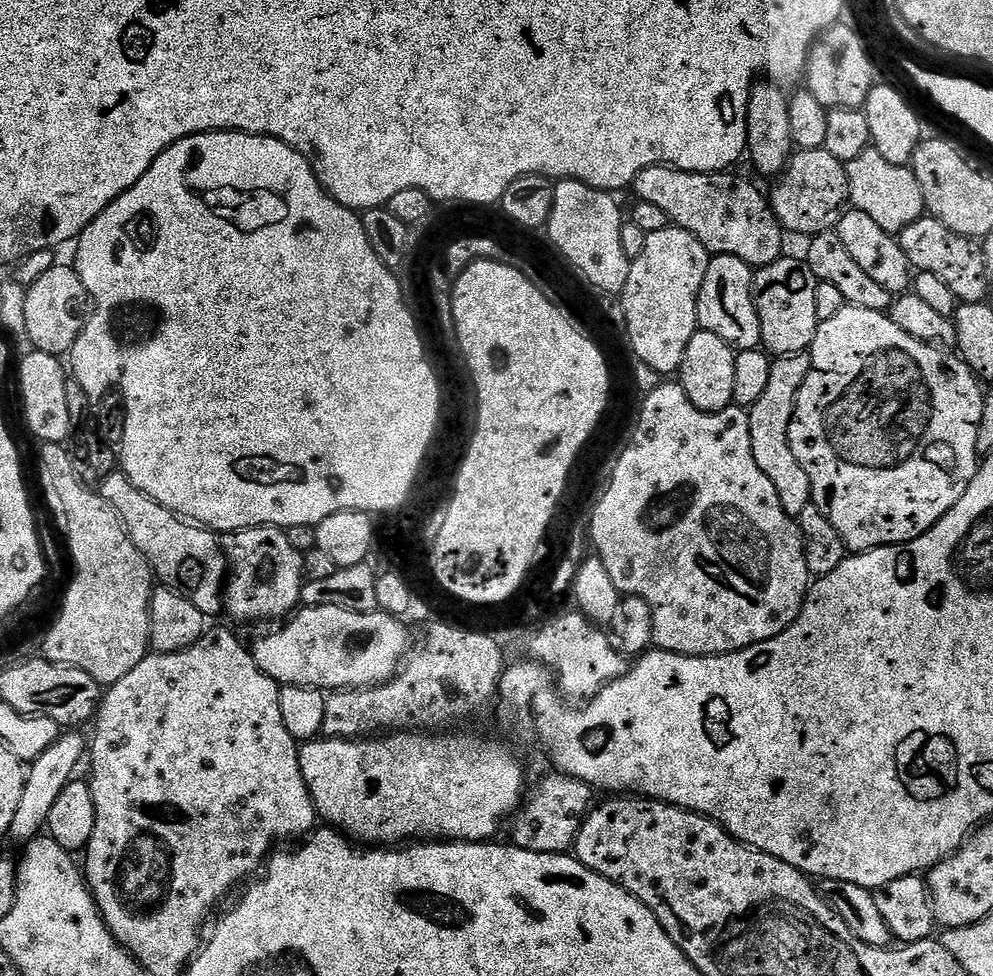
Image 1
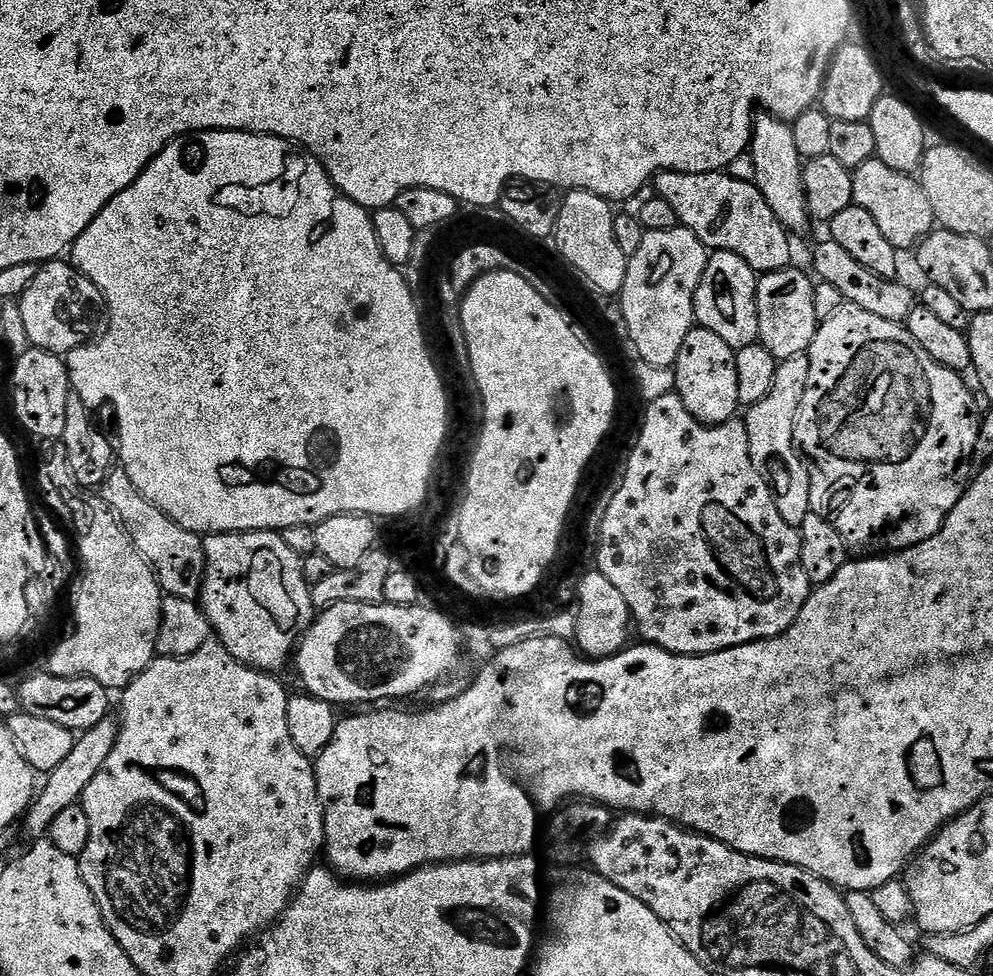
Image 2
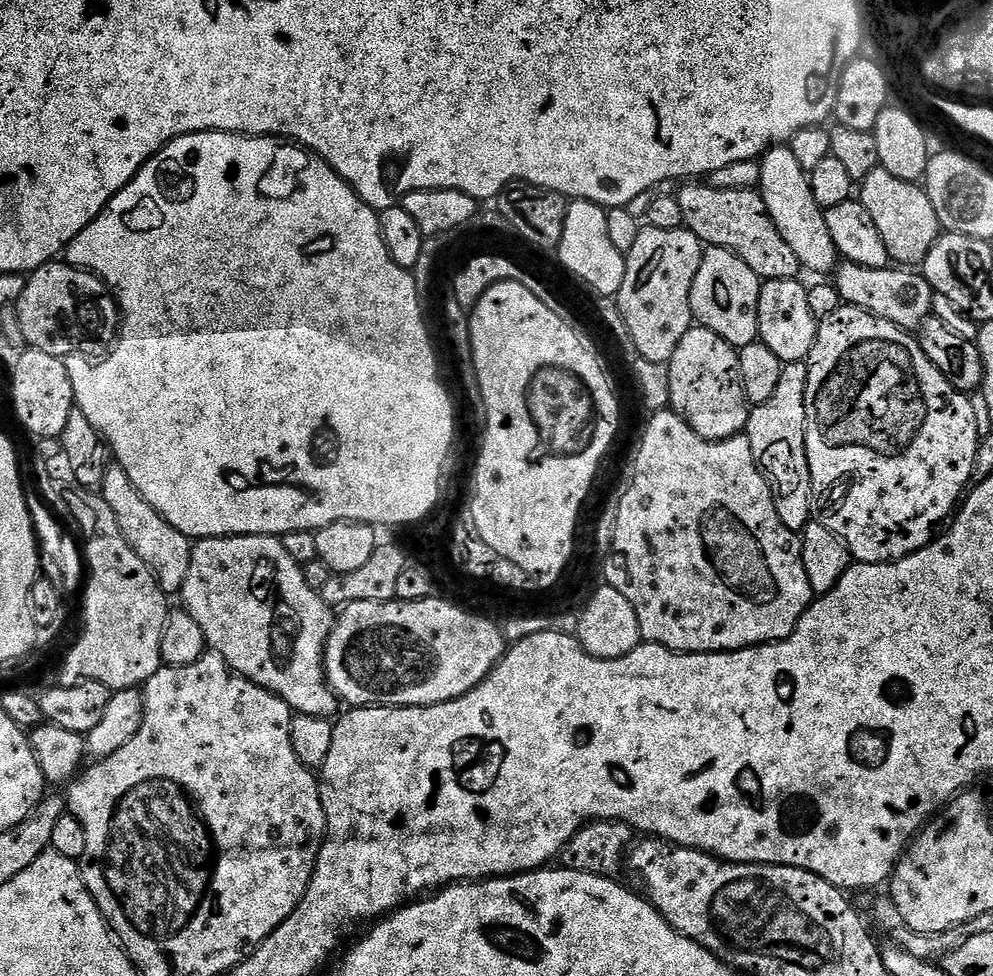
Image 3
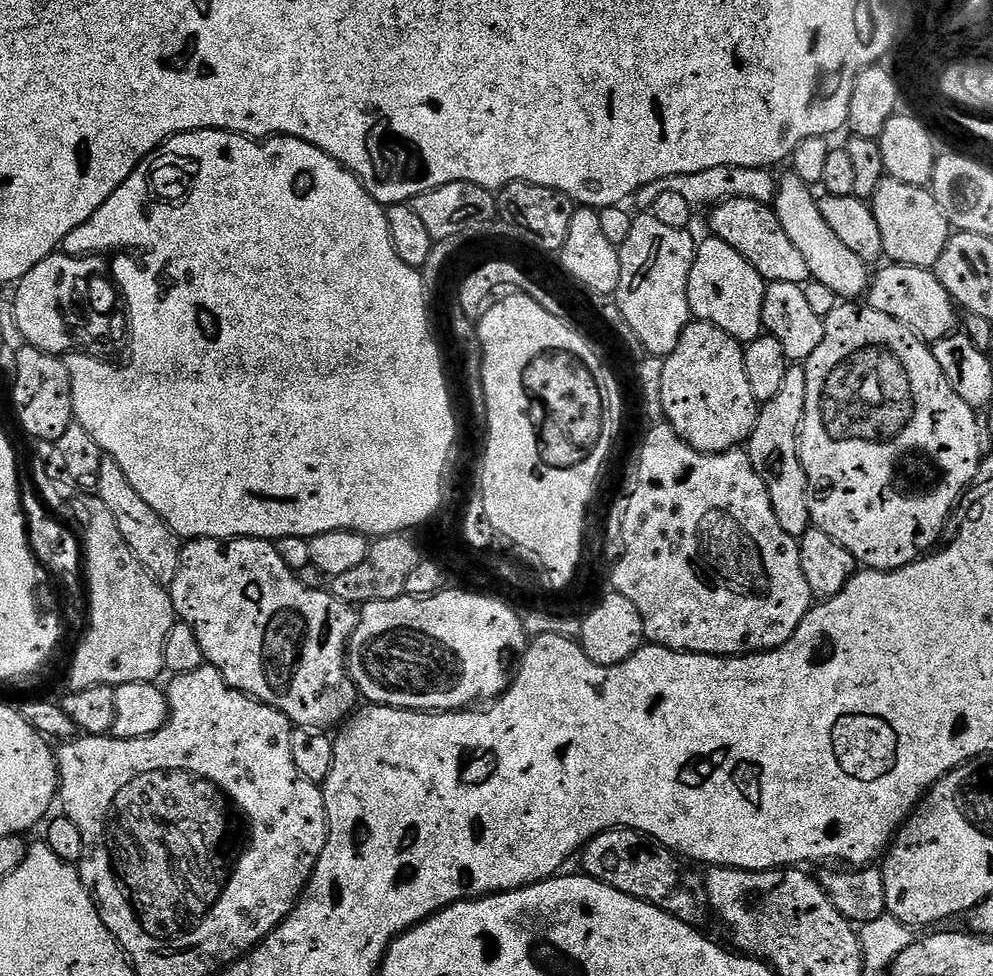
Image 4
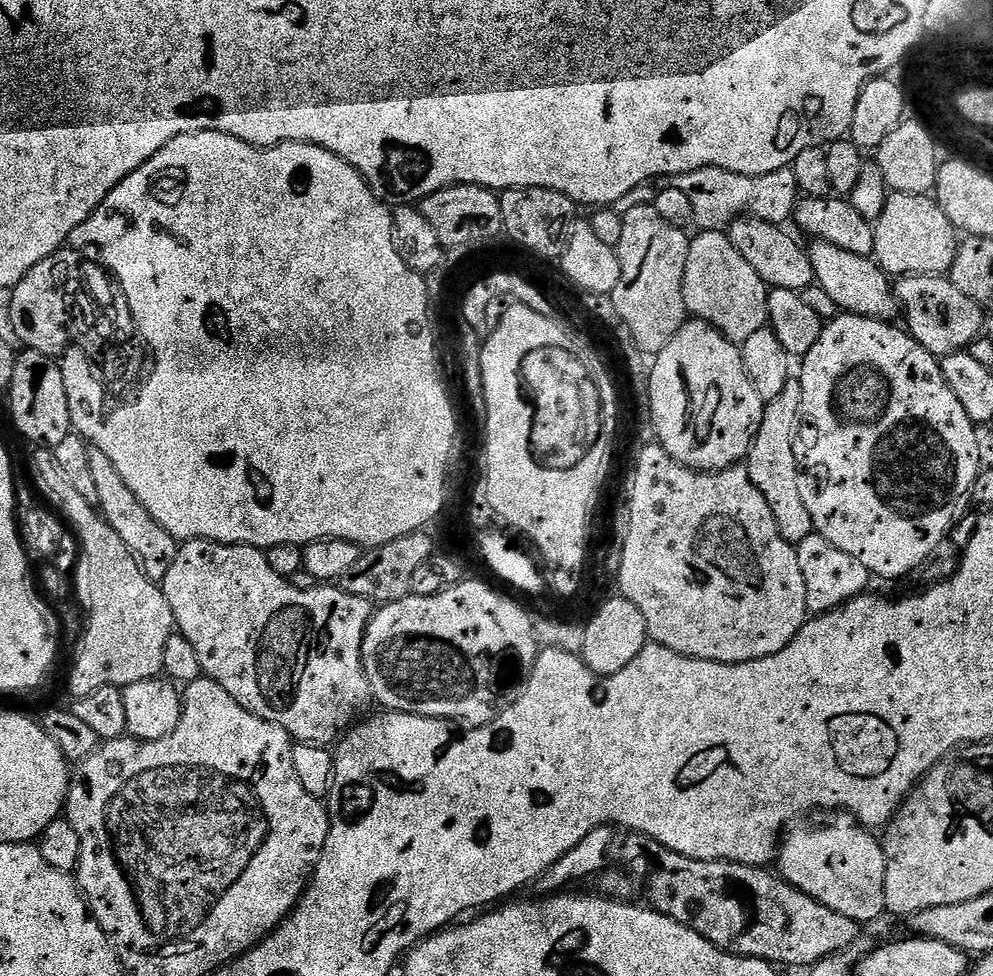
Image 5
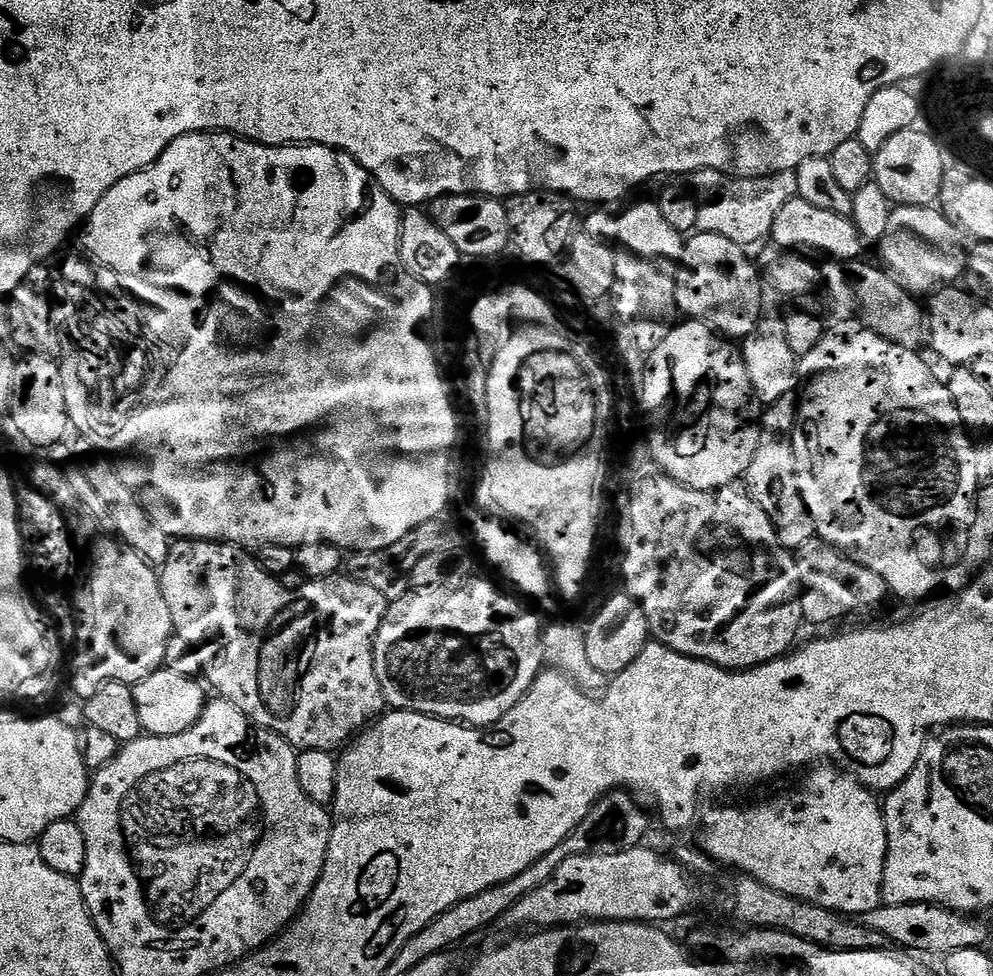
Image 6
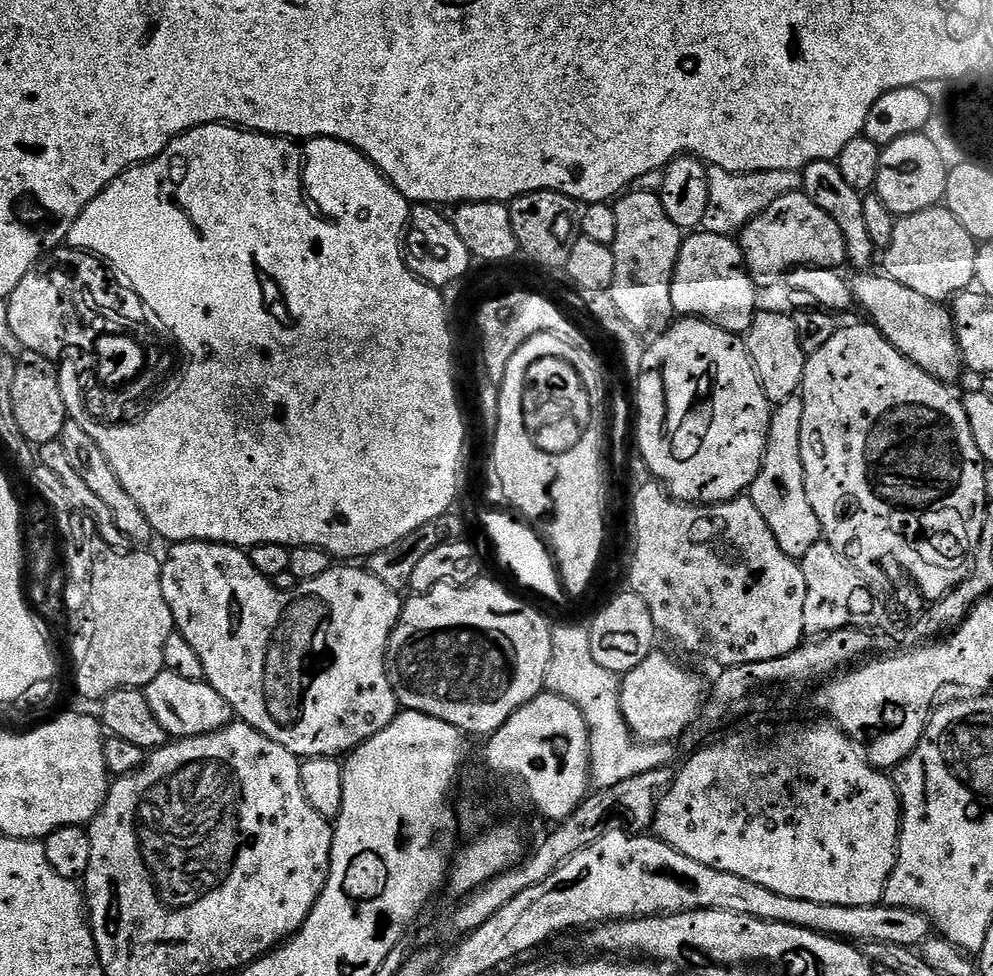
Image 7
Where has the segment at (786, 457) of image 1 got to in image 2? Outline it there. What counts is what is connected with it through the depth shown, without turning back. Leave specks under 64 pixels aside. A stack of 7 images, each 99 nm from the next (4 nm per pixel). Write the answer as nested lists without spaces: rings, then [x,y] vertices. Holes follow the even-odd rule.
[[[807,355],[779,361],[770,394],[753,408],[747,409],[743,417],[750,442],[750,458],[756,464],[756,469],[763,472],[764,479],[772,488],[778,514],[782,514],[786,522],[797,526],[804,524],[812,512],[812,473],[805,457],[798,451],[796,439],[800,400],[806,394],[806,382],[809,378],[810,362]]]

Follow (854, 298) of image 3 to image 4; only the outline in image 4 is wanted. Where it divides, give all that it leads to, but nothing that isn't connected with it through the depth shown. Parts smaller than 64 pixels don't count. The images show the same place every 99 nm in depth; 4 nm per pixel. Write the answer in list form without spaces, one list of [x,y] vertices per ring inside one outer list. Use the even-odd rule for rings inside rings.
[[[891,262],[885,265],[877,272],[875,269],[871,277],[866,293],[867,307],[878,310],[878,314],[890,314],[894,322],[906,326],[906,330],[910,330],[929,346],[957,331],[957,305],[952,303],[950,294],[946,294],[946,286],[938,282],[935,271]]]

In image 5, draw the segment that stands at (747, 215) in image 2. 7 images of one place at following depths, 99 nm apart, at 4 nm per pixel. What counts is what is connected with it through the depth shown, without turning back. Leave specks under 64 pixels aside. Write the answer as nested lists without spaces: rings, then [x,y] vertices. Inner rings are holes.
[[[744,216],[741,220],[734,221],[726,230],[734,250],[746,258],[746,263],[753,268],[767,284],[769,289],[781,288],[782,290],[794,290],[801,293],[806,288],[813,287],[816,275],[814,266],[810,262],[805,245],[800,245],[792,236],[784,233],[783,227],[775,224],[767,224],[756,220],[753,216]]]

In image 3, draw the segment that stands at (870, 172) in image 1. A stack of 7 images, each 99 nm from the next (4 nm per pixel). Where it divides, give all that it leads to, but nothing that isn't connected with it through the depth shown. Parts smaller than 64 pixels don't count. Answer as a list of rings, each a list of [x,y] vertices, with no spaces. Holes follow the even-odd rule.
[[[875,168],[866,178],[859,181],[858,199],[860,205],[870,213],[870,218],[874,218],[874,226],[878,226],[878,234],[882,234],[882,242],[886,242],[886,250],[889,257],[900,266],[920,266],[923,265],[926,254],[930,254],[930,246],[942,234],[940,219],[934,210],[934,202],[930,202],[927,192],[919,183],[902,178],[894,178],[890,170],[885,168]]]

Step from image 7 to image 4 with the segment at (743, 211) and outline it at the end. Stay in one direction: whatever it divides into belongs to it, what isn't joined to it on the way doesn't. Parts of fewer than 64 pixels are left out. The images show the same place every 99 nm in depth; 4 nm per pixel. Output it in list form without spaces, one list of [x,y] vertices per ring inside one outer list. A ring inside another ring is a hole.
[[[713,166],[710,170],[702,170],[698,174],[674,174],[670,178],[662,178],[658,182],[650,182],[636,191],[634,203],[640,210],[651,209],[654,198],[661,194],[682,194],[686,202],[690,202],[693,210],[711,210],[717,204],[734,198],[750,198],[750,202],[762,202],[771,205],[776,198],[777,177],[767,168],[743,168],[742,166]]]

